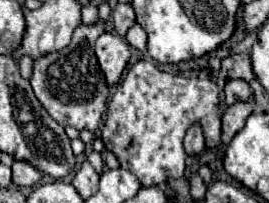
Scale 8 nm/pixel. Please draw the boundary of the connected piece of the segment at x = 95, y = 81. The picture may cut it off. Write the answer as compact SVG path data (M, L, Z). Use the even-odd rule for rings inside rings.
M97 19L91 25L81 23L73 31L71 45L57 53L47 53L35 59L31 75L31 87L35 91L35 97L39 99L43 109L63 127L71 125L79 131L81 129L97 131L101 117L107 111L109 89L95 57L95 41L101 33L105 33L105 21Z

